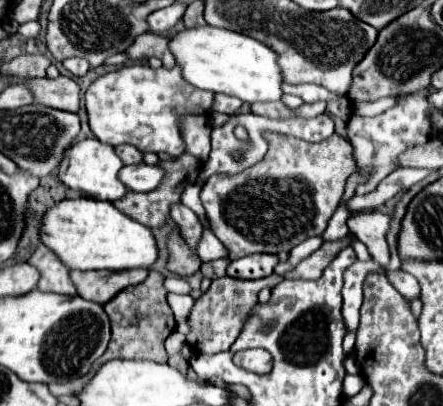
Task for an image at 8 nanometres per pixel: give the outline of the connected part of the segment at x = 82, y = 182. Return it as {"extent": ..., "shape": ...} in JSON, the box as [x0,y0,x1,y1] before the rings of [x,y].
{"extent":[57,139,127,201],"shape":[[[83,139],[83,141],[75,141],[63,151],[63,159],[57,167],[59,171],[57,177],[63,185],[67,185],[73,191],[79,191],[85,197],[101,199],[101,201],[115,201],[127,193],[125,185],[117,179],[117,171],[121,169],[121,165],[123,163],[113,151],[113,147],[101,145],[97,139]]]}

